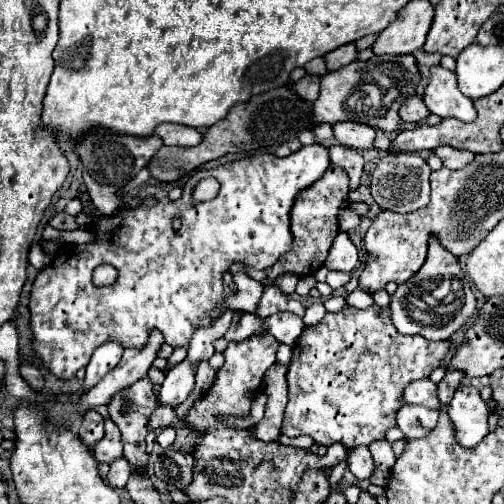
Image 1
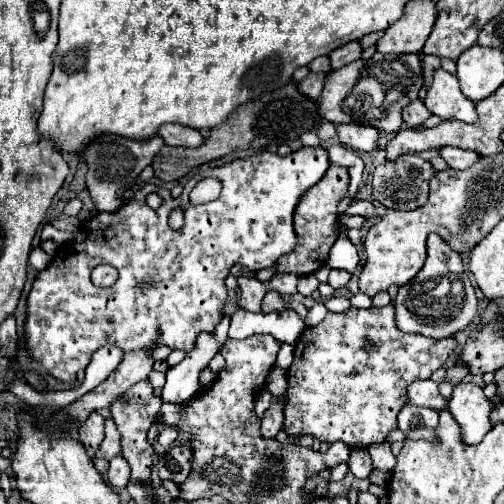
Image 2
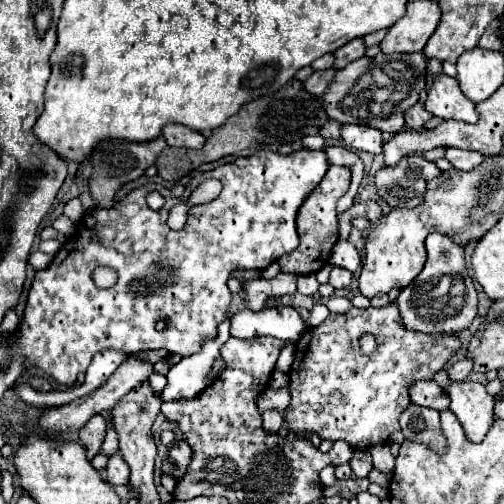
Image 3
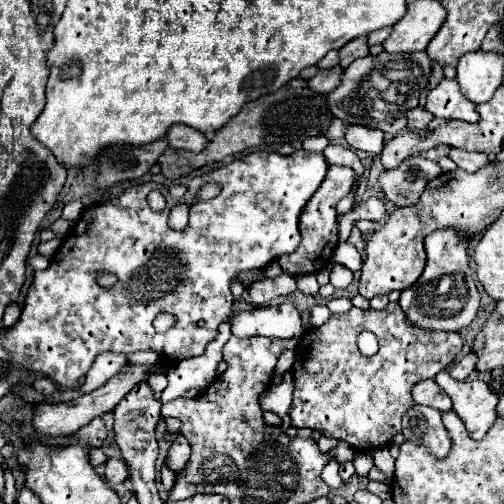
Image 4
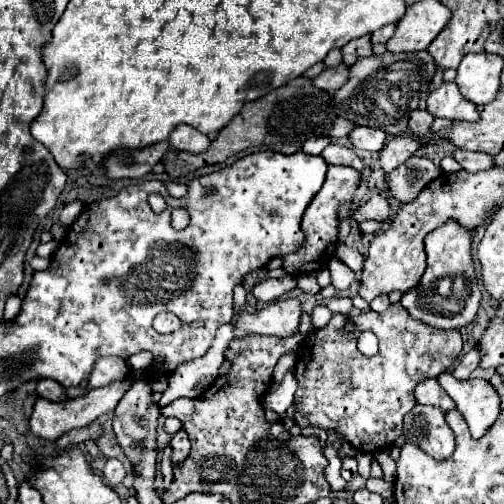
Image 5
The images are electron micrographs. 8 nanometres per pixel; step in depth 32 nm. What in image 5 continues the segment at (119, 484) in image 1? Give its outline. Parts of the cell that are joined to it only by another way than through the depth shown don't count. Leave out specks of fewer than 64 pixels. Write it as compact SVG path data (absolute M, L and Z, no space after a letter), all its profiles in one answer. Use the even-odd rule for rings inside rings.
M108 458L106 460L106 466L102 470L102 478L106 480L108 486L120 484L122 478L124 478L124 474L126 474L126 470L124 470L124 466L122 466L120 460L116 460L116 458Z

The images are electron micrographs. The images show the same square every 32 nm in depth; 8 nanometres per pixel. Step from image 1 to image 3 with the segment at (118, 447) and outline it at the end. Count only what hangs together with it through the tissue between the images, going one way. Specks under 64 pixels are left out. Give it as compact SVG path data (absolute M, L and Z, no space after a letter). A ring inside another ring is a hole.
M108 426L108 436L106 436L106 440L104 440L104 444L102 444L100 452L102 452L102 454L106 454L106 456L110 456L110 454L118 452L118 440L116 440L116 432L114 432L114 428L112 428L112 426Z

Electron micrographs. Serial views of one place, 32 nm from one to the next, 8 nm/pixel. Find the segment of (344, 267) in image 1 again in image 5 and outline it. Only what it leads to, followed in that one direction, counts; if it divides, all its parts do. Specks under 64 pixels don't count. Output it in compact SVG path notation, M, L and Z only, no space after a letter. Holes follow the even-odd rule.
M338 246L338 250L336 250L336 258L338 260L342 260L348 268L352 268L354 272L362 272L362 268L364 268L364 256L358 252L358 250L352 250L352 248L348 248L348 246Z

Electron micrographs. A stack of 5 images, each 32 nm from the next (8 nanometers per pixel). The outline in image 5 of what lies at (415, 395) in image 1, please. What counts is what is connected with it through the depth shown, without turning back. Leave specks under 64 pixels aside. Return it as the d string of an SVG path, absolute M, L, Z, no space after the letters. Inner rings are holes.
M428 378L416 386L416 400L418 400L418 404L430 404L444 412L456 408L454 400L444 392L444 388L440 386L440 382L436 378Z

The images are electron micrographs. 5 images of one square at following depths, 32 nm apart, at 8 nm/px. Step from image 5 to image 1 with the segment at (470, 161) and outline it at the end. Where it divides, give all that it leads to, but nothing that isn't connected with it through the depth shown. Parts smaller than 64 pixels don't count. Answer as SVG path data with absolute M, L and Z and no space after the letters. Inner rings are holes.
M440 146L434 150L434 154L444 162L446 168L450 170L460 170L464 166L468 166L476 154L468 152L468 150L458 150L458 148L452 148L452 146Z

